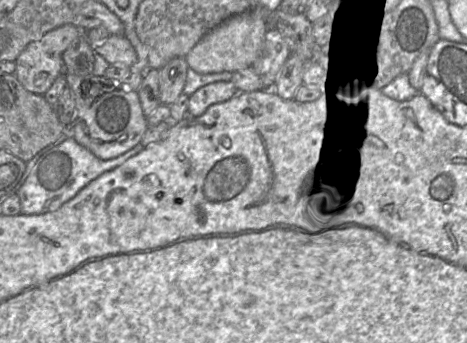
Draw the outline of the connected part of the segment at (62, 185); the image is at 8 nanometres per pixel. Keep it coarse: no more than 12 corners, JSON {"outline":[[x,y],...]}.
{"outline":[[71,136],[26,163],[20,213],[56,211],[144,149],[101,160]]}

